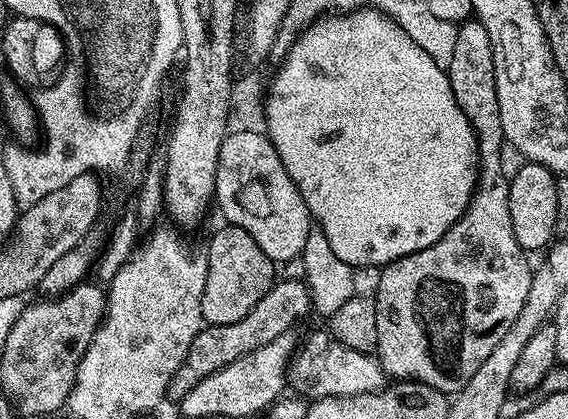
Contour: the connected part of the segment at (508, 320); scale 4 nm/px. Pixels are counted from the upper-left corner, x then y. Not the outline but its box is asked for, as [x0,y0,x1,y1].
[375,18,535,394]

